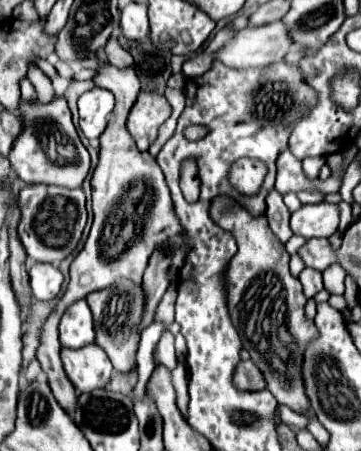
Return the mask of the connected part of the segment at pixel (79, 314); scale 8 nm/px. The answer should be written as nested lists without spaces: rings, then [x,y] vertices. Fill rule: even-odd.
[[[84,299],[72,303],[60,321],[60,343],[62,347],[80,349],[94,343],[94,325],[92,313]]]

